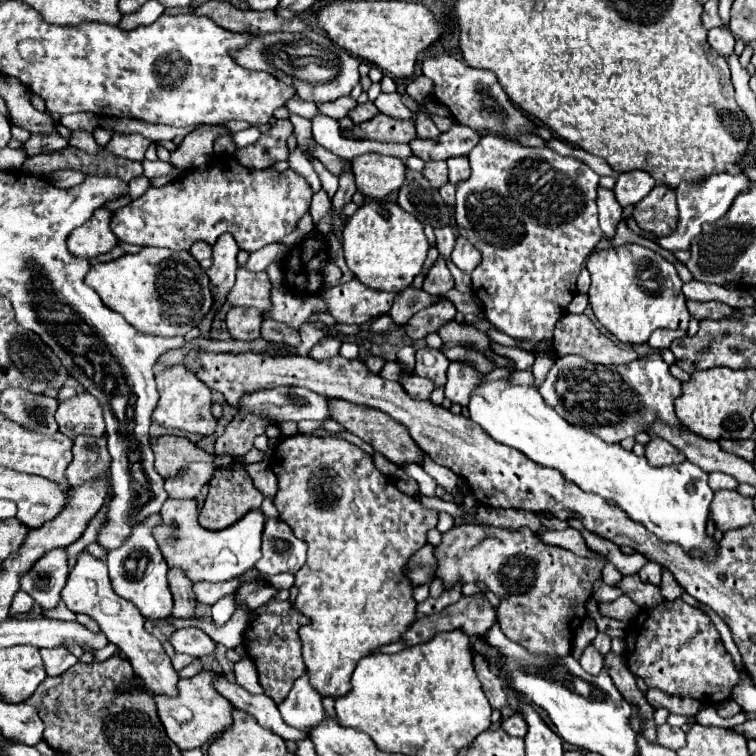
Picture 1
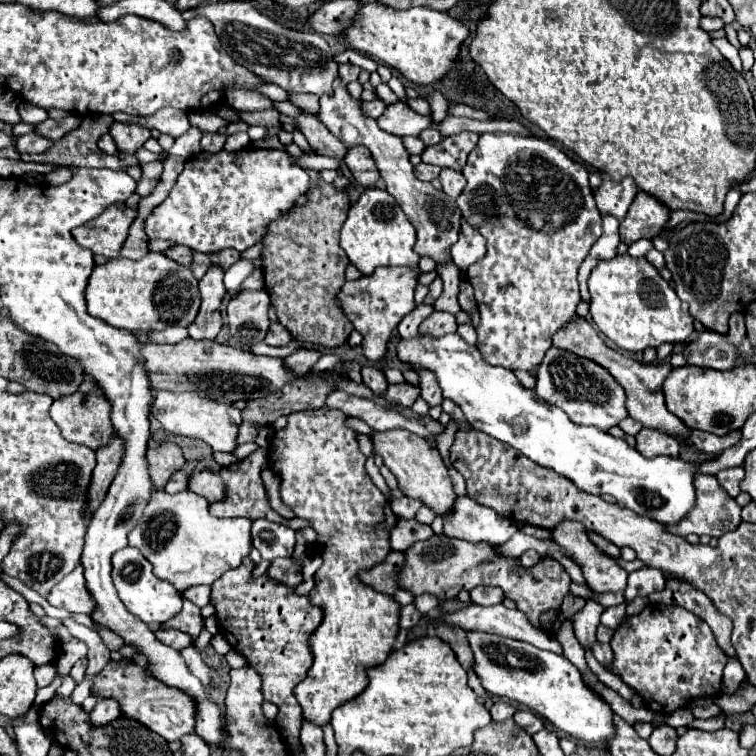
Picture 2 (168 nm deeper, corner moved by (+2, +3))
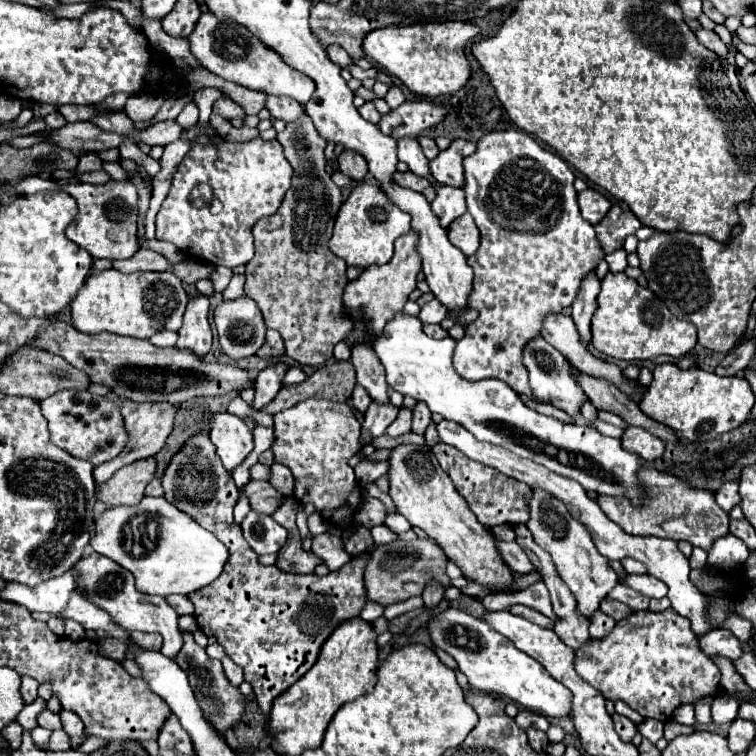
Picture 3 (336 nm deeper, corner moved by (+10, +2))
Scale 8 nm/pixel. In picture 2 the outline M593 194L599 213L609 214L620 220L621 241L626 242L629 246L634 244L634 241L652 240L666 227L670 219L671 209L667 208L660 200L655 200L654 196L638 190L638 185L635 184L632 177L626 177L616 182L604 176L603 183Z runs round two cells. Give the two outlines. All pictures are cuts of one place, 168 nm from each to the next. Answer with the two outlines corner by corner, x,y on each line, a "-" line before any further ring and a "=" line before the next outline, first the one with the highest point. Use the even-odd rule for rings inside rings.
606,176
599,188
593,192
599,213
617,217
620,222
626,217
636,193
638,193
638,185
632,177
616,182
=
638,190
626,217
620,223
620,237
629,246
634,241
653,239
666,227
671,209
654,196

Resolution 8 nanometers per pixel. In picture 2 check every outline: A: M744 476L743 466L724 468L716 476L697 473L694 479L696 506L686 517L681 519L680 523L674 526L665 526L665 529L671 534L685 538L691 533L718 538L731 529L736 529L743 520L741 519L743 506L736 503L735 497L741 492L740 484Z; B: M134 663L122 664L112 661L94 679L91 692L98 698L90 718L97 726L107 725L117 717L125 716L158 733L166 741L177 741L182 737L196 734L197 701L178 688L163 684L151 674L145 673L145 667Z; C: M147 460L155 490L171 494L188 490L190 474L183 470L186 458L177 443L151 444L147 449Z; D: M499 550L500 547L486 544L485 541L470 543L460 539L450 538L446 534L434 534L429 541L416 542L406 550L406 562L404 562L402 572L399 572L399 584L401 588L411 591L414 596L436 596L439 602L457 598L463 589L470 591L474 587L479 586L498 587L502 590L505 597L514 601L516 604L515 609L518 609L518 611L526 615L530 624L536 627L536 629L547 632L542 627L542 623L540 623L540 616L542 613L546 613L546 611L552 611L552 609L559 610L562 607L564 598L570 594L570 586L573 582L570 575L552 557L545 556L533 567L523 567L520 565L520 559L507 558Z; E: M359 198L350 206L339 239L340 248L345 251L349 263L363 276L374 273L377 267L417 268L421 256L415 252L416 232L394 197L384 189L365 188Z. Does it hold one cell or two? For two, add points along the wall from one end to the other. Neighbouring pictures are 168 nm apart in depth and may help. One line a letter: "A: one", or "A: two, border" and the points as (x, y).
A: two, border (716, 476), (715, 478), (718, 483), (734, 498)
B: two, border (98, 699), (103, 696), (111, 696), (120, 705), (121, 715)
C: two, border (182, 469), (179, 468), (169, 477), (163, 486), (163, 490)
D: one
E: one

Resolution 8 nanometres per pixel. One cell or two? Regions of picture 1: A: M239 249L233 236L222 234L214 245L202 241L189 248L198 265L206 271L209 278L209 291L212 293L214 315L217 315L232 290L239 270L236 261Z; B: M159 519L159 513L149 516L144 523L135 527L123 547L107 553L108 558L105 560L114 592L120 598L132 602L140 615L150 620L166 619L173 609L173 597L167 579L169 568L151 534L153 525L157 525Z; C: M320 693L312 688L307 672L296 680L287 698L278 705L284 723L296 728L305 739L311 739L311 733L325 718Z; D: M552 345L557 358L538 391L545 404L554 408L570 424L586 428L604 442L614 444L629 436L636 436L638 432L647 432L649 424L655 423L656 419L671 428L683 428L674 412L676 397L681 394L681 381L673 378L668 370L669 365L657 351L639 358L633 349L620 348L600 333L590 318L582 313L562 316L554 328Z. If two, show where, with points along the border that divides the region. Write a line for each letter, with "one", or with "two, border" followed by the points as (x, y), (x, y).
A: two, border (212, 246), (211, 263), (206, 270)
B: one
C: one
D: two, border (557, 357), (575, 353), (589, 361), (605, 364), (628, 363), (638, 358)

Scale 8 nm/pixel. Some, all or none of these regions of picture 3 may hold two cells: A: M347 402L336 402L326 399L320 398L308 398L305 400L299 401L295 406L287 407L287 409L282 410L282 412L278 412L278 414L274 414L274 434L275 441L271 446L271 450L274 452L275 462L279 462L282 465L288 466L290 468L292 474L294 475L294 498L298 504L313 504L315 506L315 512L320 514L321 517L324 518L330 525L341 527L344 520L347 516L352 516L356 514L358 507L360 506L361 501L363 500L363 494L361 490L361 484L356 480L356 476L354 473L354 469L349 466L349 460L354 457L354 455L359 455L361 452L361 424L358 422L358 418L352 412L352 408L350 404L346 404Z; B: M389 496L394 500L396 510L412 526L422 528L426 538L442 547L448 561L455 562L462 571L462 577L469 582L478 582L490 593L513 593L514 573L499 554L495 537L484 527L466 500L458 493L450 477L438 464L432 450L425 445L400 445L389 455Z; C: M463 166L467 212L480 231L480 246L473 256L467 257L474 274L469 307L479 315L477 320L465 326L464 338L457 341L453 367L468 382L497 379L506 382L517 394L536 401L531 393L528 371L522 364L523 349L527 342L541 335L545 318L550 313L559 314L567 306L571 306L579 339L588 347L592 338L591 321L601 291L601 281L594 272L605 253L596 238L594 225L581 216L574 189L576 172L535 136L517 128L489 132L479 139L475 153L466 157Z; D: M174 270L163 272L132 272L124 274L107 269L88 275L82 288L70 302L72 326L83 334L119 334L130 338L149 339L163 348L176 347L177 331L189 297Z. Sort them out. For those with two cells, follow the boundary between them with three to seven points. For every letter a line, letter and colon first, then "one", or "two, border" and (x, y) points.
A: one
B: one
C: two, border (593, 272), (591, 271), (581, 280), (578, 293), (571, 306)
D: two, border (176, 332), (163, 328), (150, 339)

